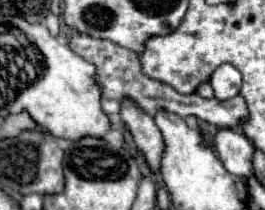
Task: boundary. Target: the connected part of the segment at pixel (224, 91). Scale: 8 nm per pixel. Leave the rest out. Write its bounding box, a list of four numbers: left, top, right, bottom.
[210,64,242,100]

